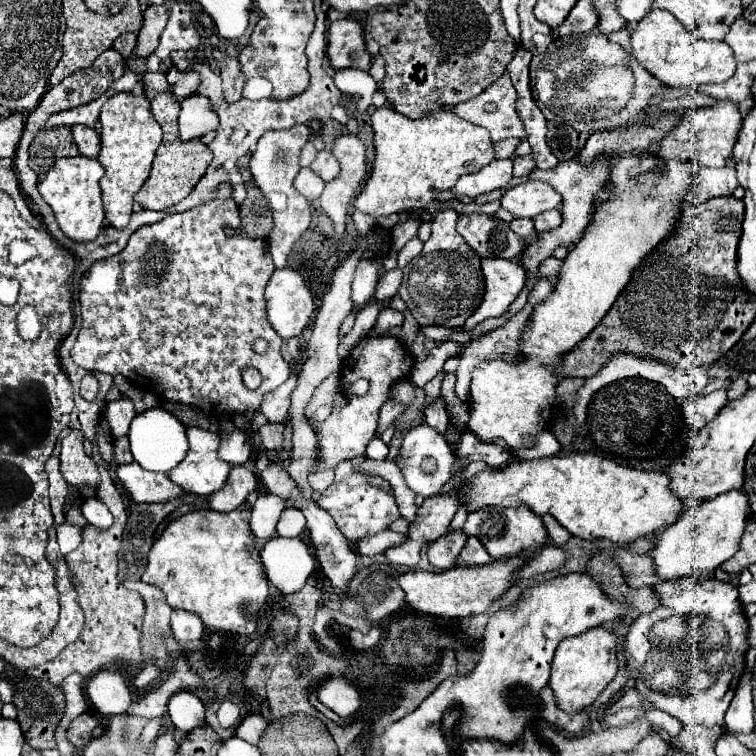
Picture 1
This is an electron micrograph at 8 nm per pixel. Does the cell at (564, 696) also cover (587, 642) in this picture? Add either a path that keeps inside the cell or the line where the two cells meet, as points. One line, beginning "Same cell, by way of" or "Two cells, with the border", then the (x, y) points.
Same cell, by way of (562, 692), (582, 675)

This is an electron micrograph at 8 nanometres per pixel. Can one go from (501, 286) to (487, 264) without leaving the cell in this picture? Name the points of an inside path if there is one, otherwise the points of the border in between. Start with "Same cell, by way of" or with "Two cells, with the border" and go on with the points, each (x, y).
Same cell, by way of (492, 275)

